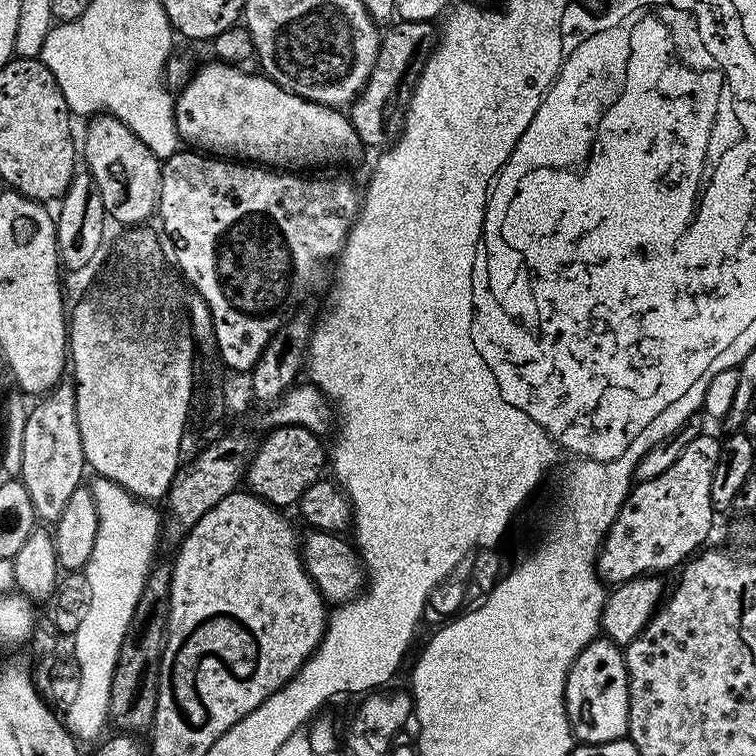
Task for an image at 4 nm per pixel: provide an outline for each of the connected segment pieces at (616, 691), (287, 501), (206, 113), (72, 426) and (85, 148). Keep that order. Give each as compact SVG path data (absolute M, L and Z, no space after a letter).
M597 638L581 650L566 678L564 705L573 737L580 744L601 744L627 737L628 671L621 645Z
M280 427L271 429L262 444L255 447L248 463L245 481L249 491L272 507L293 507L306 488L321 479L328 456L320 442L321 437L306 427Z
M211 63L201 68L199 65L174 100L176 129L185 145L216 158L251 162L273 170L316 170L319 164L340 164L343 160L359 158L362 151L360 139L351 119L345 113L343 116L343 111L315 104L298 94L290 94L267 76L255 71L243 72L243 67L234 64Z
M61 382L37 400L40 401L31 405L26 420L18 476L24 481L30 502L34 502L37 517L41 521L48 520L44 522L55 522L70 494L81 487L83 480L80 479L86 473L82 434L78 430L76 389L71 383Z
M98 113L89 119L89 126L86 130L84 144L82 140L82 158L86 160L85 167L90 176L95 179L99 193L102 194L102 204L105 215L112 221L116 220L120 224L126 225L126 228L140 226L143 220L153 219L154 213L157 211L160 203L160 169L162 162L150 150L150 146L146 146L146 142L142 142L142 138L138 138L138 134L134 134L120 119L109 113Z

